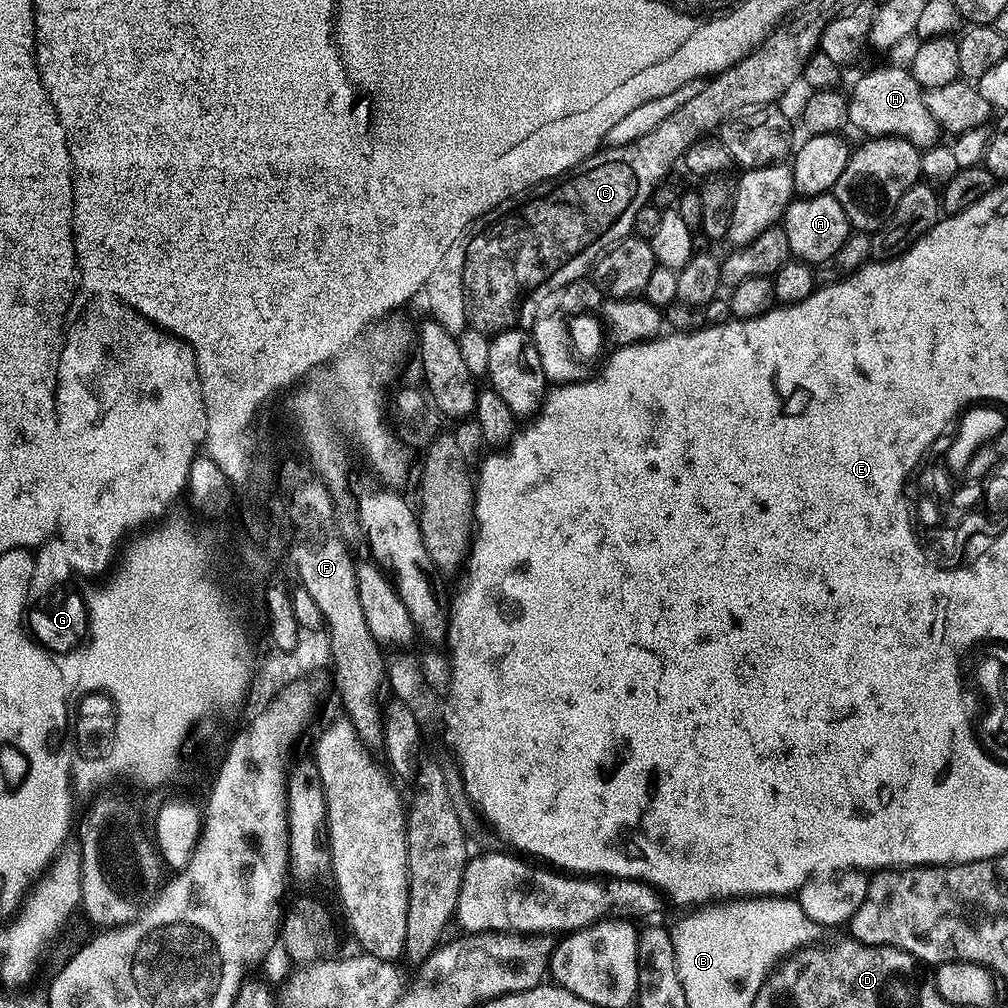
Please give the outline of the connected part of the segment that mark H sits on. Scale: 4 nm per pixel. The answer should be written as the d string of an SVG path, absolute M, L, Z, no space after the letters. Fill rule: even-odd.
M907 67L870 69L853 82L847 98L848 124L865 132L865 137L897 136L921 150L933 147L941 139L942 130L934 122L934 114L926 110L924 89Z

